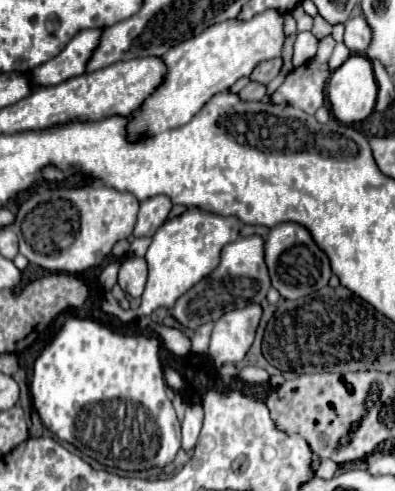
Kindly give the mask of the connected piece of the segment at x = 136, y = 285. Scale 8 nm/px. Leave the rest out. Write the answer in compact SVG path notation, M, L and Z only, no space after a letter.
M127 257L119 269L119 285L125 295L139 299L147 283L147 263L139 257Z

